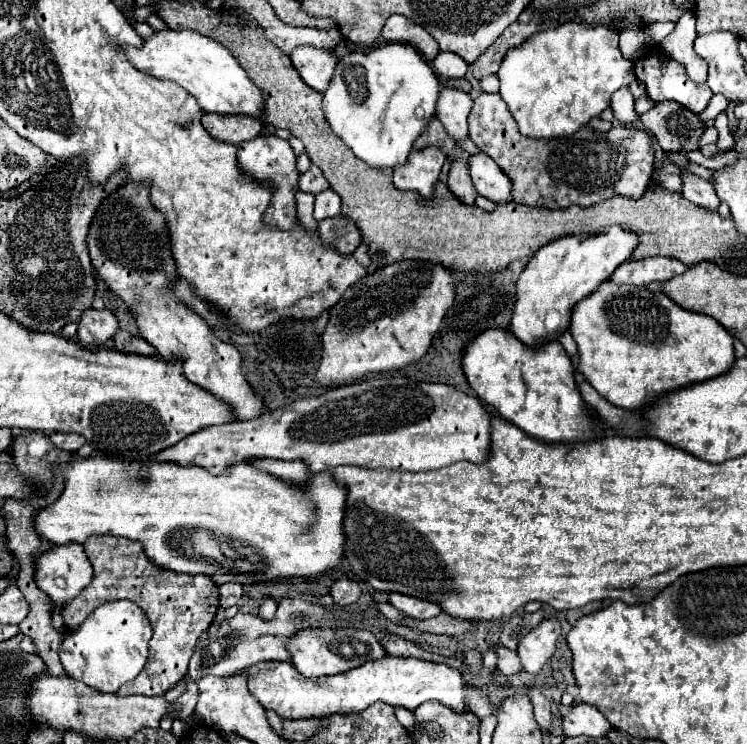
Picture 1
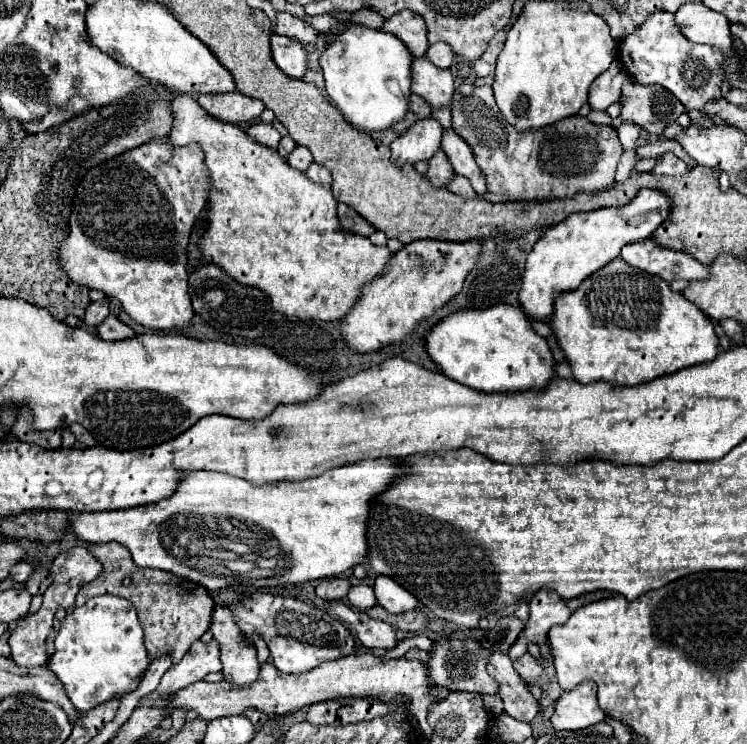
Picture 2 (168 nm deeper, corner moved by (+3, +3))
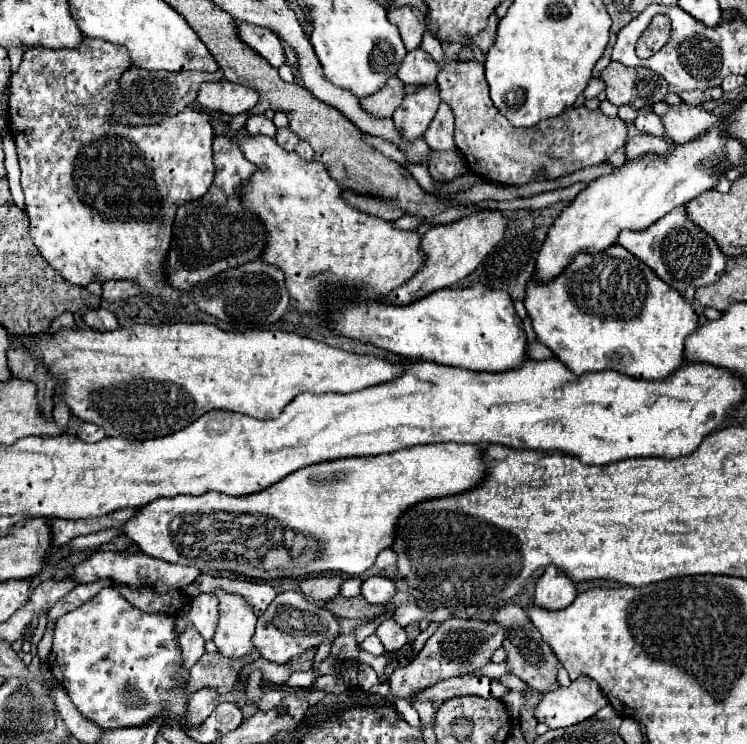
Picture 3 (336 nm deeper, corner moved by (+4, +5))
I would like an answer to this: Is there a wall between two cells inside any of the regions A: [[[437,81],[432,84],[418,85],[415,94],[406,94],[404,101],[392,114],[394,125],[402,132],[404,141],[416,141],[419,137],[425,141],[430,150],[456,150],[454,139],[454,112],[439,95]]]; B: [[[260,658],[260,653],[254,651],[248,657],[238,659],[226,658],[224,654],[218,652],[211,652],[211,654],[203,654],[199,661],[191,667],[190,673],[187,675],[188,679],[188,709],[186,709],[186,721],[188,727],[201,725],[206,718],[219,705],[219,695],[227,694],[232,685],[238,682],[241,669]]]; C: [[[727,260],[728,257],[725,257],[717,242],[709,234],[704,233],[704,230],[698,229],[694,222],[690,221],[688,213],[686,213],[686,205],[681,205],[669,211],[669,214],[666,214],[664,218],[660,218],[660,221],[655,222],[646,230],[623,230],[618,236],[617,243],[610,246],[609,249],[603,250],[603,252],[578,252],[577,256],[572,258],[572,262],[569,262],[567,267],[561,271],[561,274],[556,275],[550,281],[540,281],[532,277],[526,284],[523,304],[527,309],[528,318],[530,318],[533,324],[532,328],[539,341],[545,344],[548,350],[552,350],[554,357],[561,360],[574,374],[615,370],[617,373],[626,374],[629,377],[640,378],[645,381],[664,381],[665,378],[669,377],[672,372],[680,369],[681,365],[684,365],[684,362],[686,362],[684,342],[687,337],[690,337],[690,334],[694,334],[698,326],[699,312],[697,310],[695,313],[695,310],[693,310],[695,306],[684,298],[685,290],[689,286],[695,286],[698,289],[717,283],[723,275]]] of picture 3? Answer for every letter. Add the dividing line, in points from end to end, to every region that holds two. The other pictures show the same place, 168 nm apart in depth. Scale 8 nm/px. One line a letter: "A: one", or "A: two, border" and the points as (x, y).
A: two, border (441, 100), (432, 119), (422, 137)
B: two, border (219, 694), (214, 687), (204, 686), (190, 695)
C: two, border (617, 243), (628, 249), (682, 295)

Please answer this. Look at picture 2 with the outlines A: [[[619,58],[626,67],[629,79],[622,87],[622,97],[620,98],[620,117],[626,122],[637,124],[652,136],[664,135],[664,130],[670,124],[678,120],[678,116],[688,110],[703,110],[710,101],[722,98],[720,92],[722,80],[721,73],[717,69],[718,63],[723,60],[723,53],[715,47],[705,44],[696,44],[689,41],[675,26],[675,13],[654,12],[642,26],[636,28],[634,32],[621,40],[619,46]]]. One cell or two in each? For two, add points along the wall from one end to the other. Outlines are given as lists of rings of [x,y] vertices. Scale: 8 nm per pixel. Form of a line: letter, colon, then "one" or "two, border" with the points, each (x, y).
A: two, border (630, 78), (643, 84), (661, 84), (679, 101), (686, 111)

